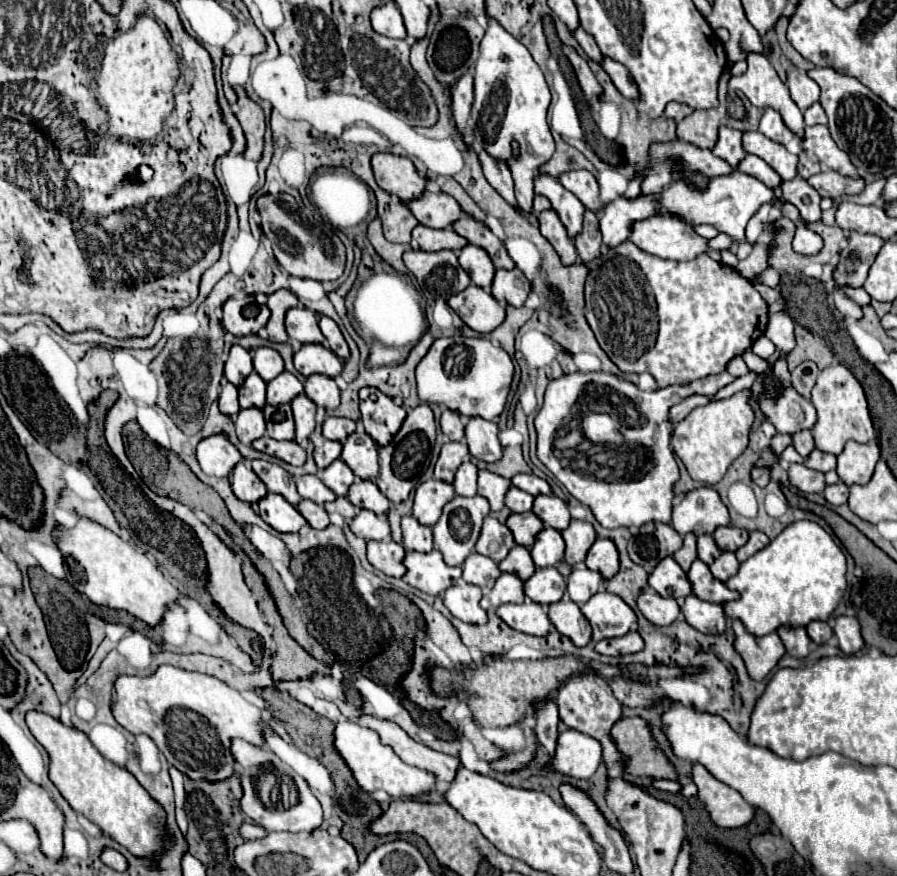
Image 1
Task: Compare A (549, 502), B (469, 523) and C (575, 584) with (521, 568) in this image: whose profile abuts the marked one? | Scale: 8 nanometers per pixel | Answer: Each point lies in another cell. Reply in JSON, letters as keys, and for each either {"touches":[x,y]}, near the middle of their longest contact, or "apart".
{"A":"apart","B":"apart","C":"apart"}

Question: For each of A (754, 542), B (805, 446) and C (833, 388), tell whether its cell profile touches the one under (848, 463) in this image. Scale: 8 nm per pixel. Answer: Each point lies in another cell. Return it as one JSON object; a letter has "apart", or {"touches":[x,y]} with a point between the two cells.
{"A":"apart","B":"apart","C":{"touches":[857,441]}}

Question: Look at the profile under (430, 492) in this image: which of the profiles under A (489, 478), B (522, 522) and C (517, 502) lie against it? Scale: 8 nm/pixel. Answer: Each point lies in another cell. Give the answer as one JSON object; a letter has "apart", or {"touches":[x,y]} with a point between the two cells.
{"A":"apart","B":"apart","C":"apart"}

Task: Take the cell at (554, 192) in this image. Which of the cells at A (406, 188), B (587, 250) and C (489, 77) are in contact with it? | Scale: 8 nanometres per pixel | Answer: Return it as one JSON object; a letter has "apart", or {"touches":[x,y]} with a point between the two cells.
{"A":"apart","B":{"touches":[582,225]},"C":{"touches":[533,184]}}

